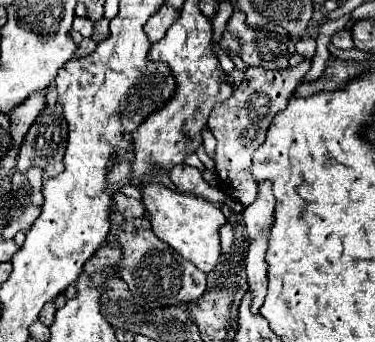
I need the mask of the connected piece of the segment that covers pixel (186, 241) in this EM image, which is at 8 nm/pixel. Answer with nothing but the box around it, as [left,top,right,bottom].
[141,184,227,274]

